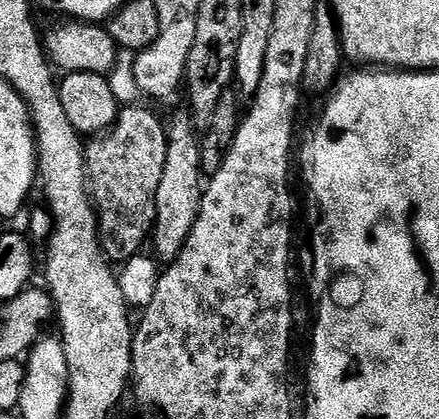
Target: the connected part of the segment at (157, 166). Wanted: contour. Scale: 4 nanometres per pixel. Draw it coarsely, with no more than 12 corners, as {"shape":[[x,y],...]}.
{"shape":[[143,103],[85,145],[112,262],[155,228],[167,125]]}

